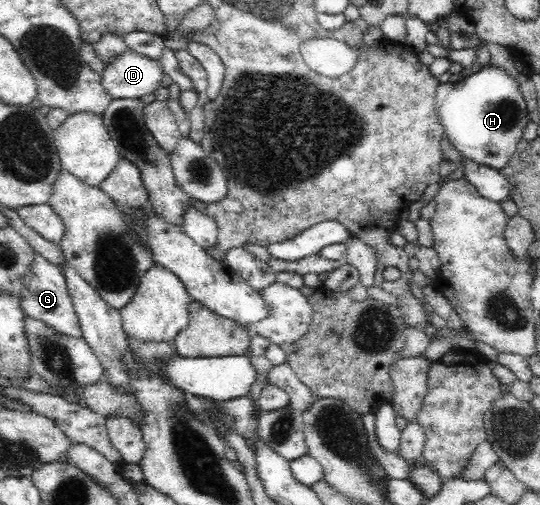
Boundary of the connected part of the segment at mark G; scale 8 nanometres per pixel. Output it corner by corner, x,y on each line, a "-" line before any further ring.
35,253
33,270
25,276
25,289
27,290
23,292
20,306
26,317
41,320
41,323
59,335
73,338
83,337
81,322
75,313
75,305
69,295
64,275
54,264
49,263
37,253

